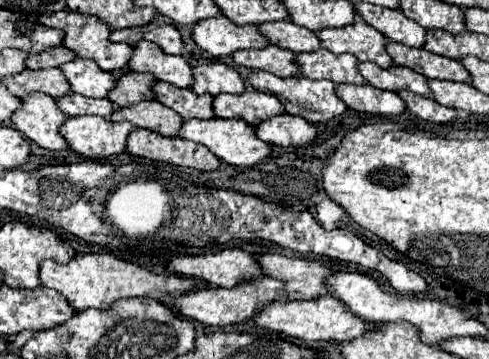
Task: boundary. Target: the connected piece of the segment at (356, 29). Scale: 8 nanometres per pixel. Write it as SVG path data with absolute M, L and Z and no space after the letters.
M357 17L351 25L339 29L321 29L315 33L321 39L321 49L331 53L351 53L359 61L373 61L383 69L389 69L391 57L385 53L385 37L369 27L361 17Z

